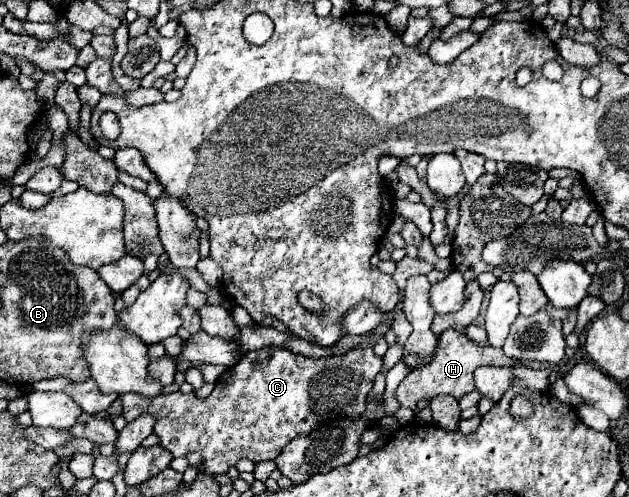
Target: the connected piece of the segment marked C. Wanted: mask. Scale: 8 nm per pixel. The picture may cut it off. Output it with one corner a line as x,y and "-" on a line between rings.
264,347
264,349
258,349
258,351
248,351
248,353
244,353
244,357
242,357
234,367
228,367
228,369
224,371
224,375
218,377
218,381
216,381
216,385
214,385
214,391
212,391
206,399
198,399
198,397
194,397
192,393
184,395
184,393
180,393
180,391
178,391
178,393
170,393
170,395
158,395
158,397
154,397
154,399
146,399
146,397
142,397
142,395
128,393
128,395
122,397
122,407
124,407
124,411
126,411
126,421
136,419
136,415
140,415
142,411
150,411
152,415
156,415
154,433
160,437
160,445
162,445
164,449
168,449
174,457
180,457
180,455
188,457
190,465
196,467
196,469
202,471
202,473
208,473
208,475
224,475
224,473
228,473
228,469
234,467
236,461
242,459
242,457
250,459
250,461
256,461
256,463
268,461
268,459
276,459
276,457
280,455
280,451
284,449
284,445
288,445
292,439
296,439
296,437
300,437
300,435
308,435
310,431
317,429
316,427
328,423
324,421
333,421
340,417
358,419
358,417
366,411
366,397
368,397
368,393
370,393
370,389
372,389
372,385
374,385
374,377
376,377
376,373
378,373
380,369
382,369
382,359
376,357
372,349
364,349
364,351
352,349
352,351
348,351
348,355
332,355
332,357
328,357
328,359
308,359
308,357
302,357
302,355
292,355
292,351
288,351
288,349

